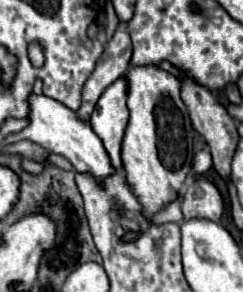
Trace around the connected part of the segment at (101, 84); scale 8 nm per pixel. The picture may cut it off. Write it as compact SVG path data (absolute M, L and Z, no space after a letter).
M119 23L115 35L107 43L101 59L97 61L95 71L83 85L81 107L75 111L81 121L89 121L97 105L97 99L113 81L117 81L117 77L121 77L129 69L129 61L131 61L131 37L125 31L125 23Z

